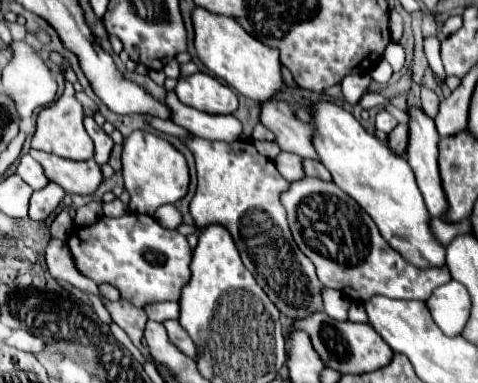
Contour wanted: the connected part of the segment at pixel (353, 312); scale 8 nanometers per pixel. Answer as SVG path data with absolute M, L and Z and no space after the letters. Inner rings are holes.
M351 303L349 321L368 323L368 317L362 303Z

